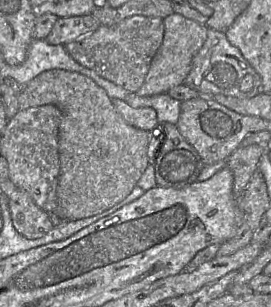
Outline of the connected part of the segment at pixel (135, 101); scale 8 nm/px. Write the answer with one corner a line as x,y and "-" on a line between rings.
136,92
128,93
125,101
134,108
153,108
157,113
159,125
165,123
176,125
181,113
182,102
167,93
152,96
140,96

